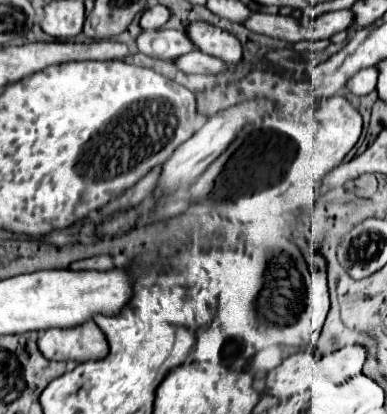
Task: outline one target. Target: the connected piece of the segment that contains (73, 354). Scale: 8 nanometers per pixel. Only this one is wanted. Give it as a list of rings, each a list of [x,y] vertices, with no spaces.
[[[92,321],[72,329],[48,329],[38,339],[38,347],[50,361],[84,363],[108,355],[108,341]]]

